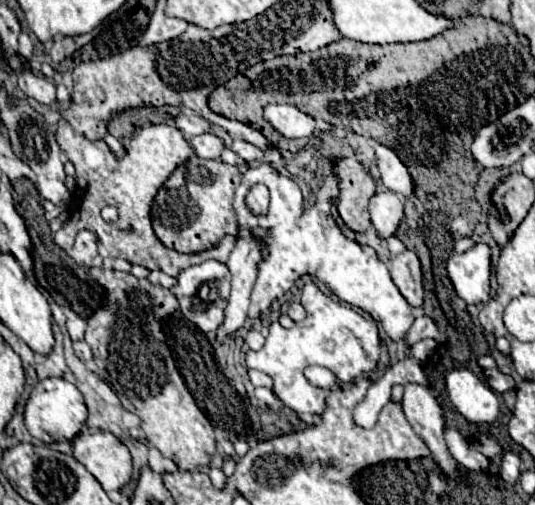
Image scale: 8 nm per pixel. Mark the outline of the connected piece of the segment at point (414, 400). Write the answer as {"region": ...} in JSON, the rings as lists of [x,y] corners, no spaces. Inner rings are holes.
{"region":[[[407,383],[401,405],[403,405],[403,413],[409,421],[409,425],[427,443],[433,459],[439,463],[443,473],[449,477],[455,477],[457,461],[453,461],[453,457],[445,445],[443,411],[441,411],[437,399],[433,397],[433,393],[425,385]]]}

